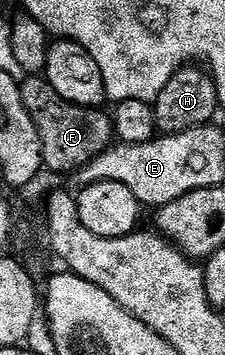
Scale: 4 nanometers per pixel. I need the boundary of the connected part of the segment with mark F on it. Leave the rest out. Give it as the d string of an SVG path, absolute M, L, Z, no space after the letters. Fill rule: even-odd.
M26 77L21 80L24 105L38 130L42 146L42 162L54 171L77 173L91 163L97 155L115 142L114 120L105 110L77 107L64 101L42 77Z

